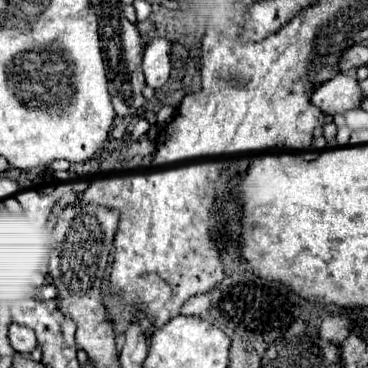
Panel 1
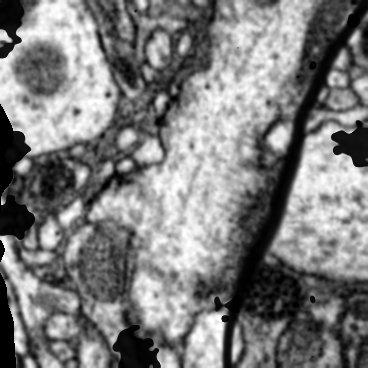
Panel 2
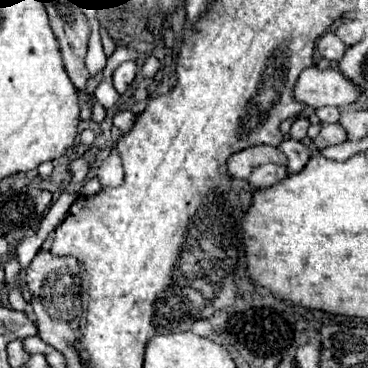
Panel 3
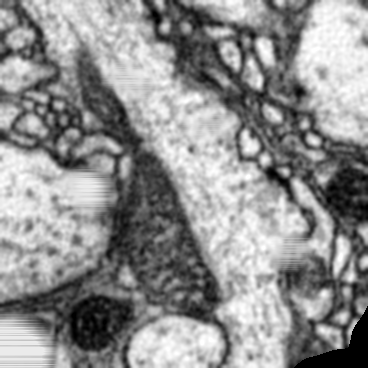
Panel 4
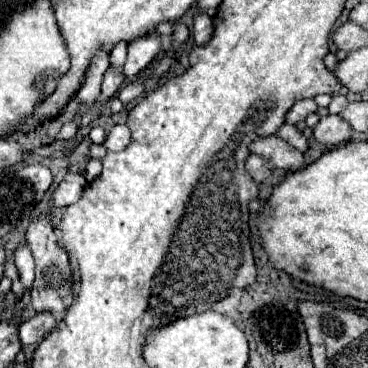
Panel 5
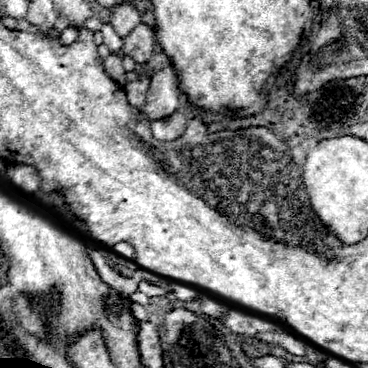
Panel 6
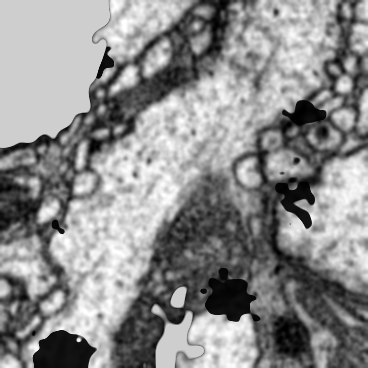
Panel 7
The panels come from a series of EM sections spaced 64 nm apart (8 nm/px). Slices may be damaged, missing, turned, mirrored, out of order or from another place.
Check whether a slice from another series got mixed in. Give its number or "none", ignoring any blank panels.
none

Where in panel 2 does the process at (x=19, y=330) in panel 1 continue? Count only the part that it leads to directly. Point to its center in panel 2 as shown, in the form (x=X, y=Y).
(x=62, y=349)

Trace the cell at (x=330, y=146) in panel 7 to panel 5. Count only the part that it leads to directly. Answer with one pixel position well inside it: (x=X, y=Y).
(x=333, y=131)

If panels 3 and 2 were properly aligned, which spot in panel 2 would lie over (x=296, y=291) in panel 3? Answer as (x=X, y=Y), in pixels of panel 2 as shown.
(x=305, y=255)

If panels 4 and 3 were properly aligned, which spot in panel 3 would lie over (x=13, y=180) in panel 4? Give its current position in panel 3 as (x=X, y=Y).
(x=347, y=191)

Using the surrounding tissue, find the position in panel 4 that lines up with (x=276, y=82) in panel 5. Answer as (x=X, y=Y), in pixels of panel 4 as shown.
(x=91, y=82)

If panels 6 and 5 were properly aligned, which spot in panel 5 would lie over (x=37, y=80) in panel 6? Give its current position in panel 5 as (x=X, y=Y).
(x=291, y=37)

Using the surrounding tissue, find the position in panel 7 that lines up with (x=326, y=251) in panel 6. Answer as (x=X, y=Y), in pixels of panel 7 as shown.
(x=139, y=336)

